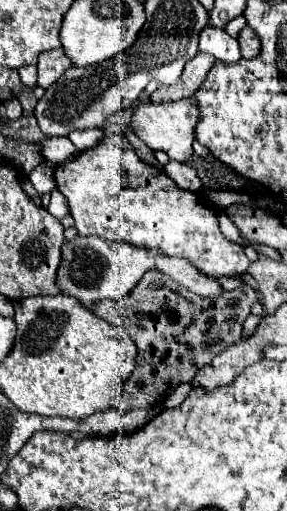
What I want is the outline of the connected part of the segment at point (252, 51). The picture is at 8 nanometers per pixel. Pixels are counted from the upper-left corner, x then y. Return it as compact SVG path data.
M244 25L244 29L240 29L240 33L238 33L238 41L240 41L240 49L242 49L244 59L252 59L260 53L260 39L252 27Z

